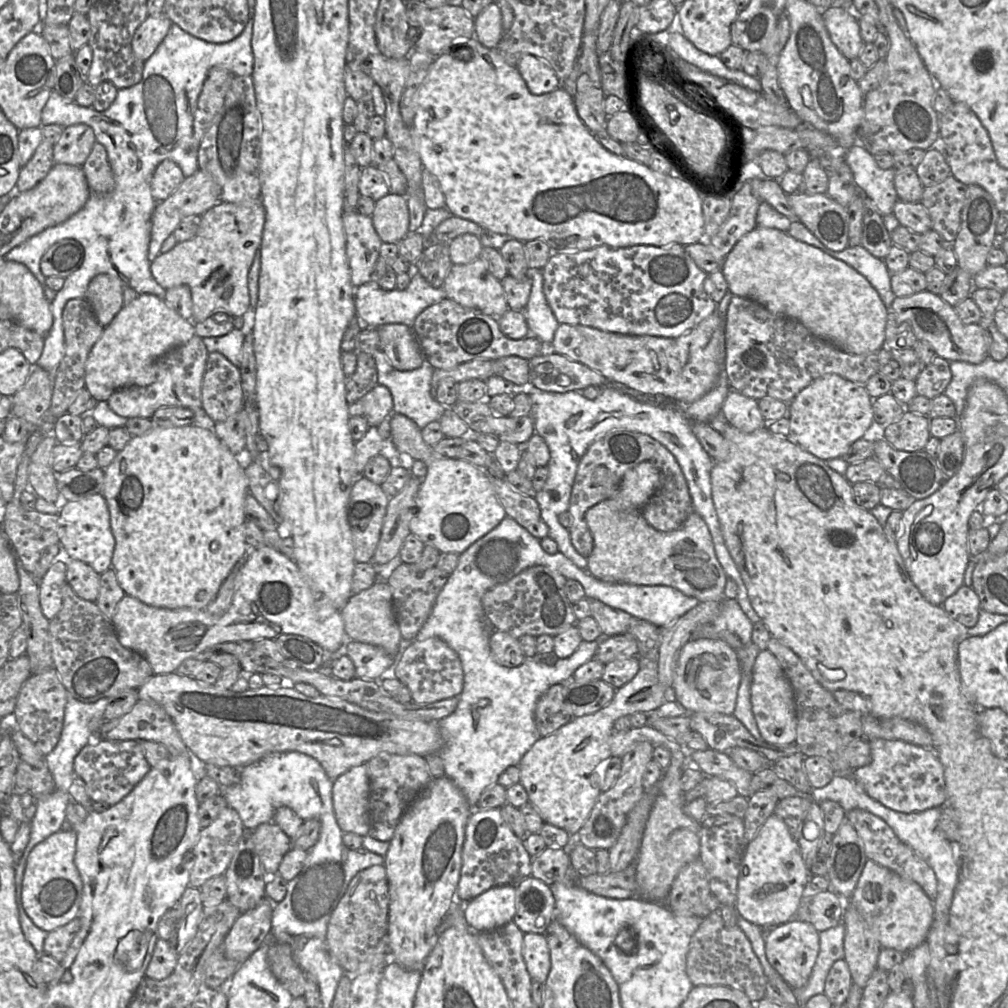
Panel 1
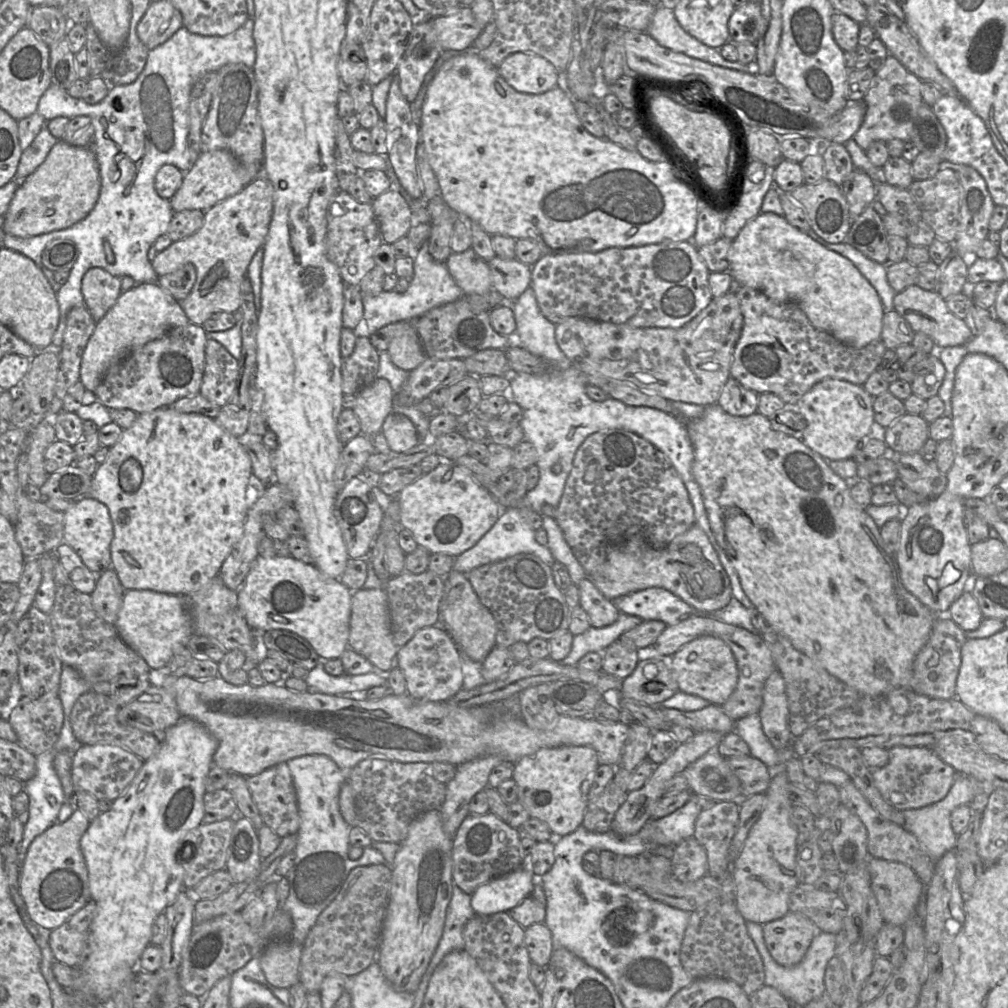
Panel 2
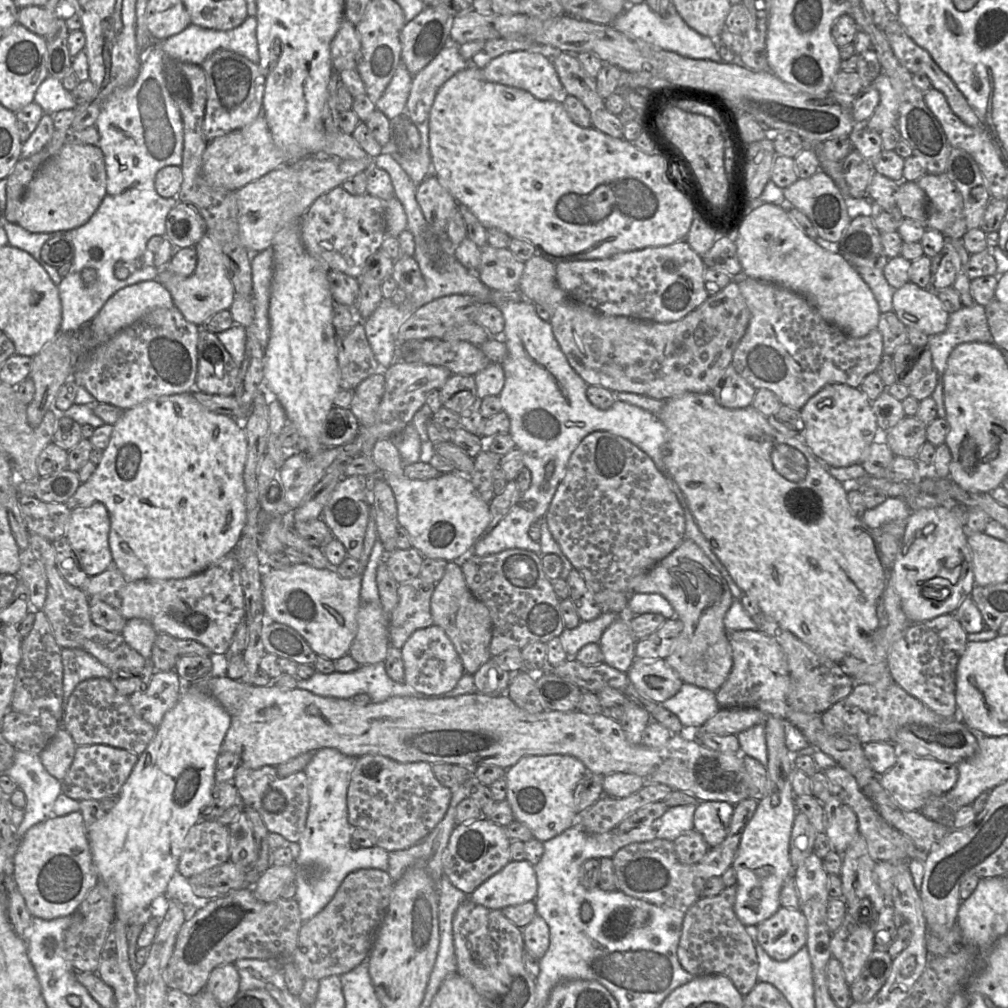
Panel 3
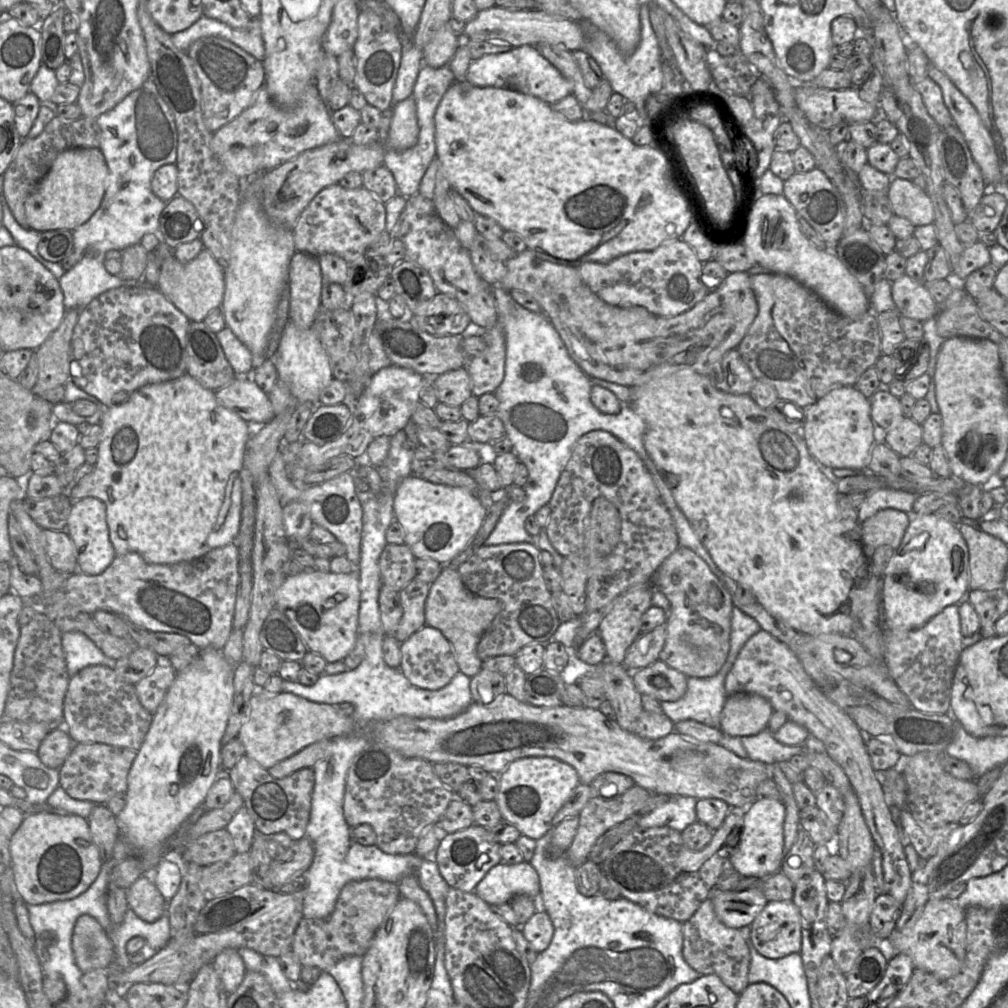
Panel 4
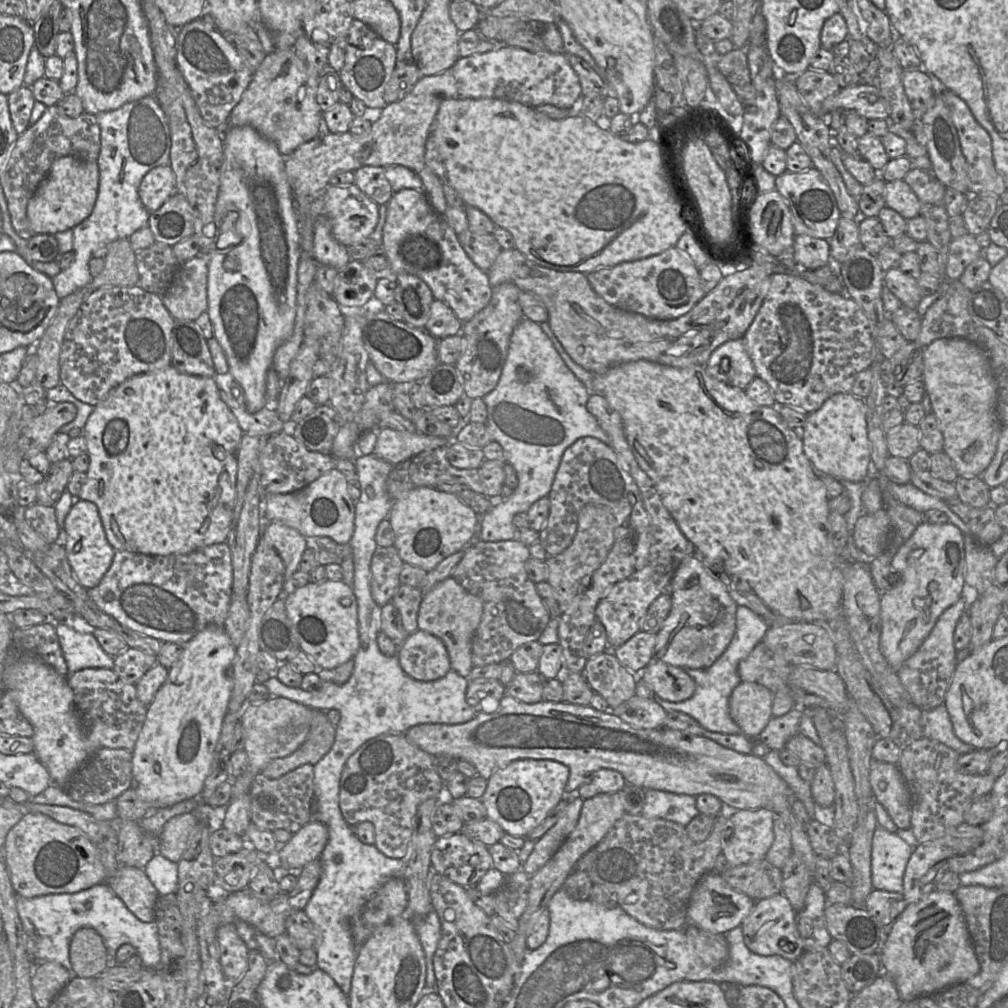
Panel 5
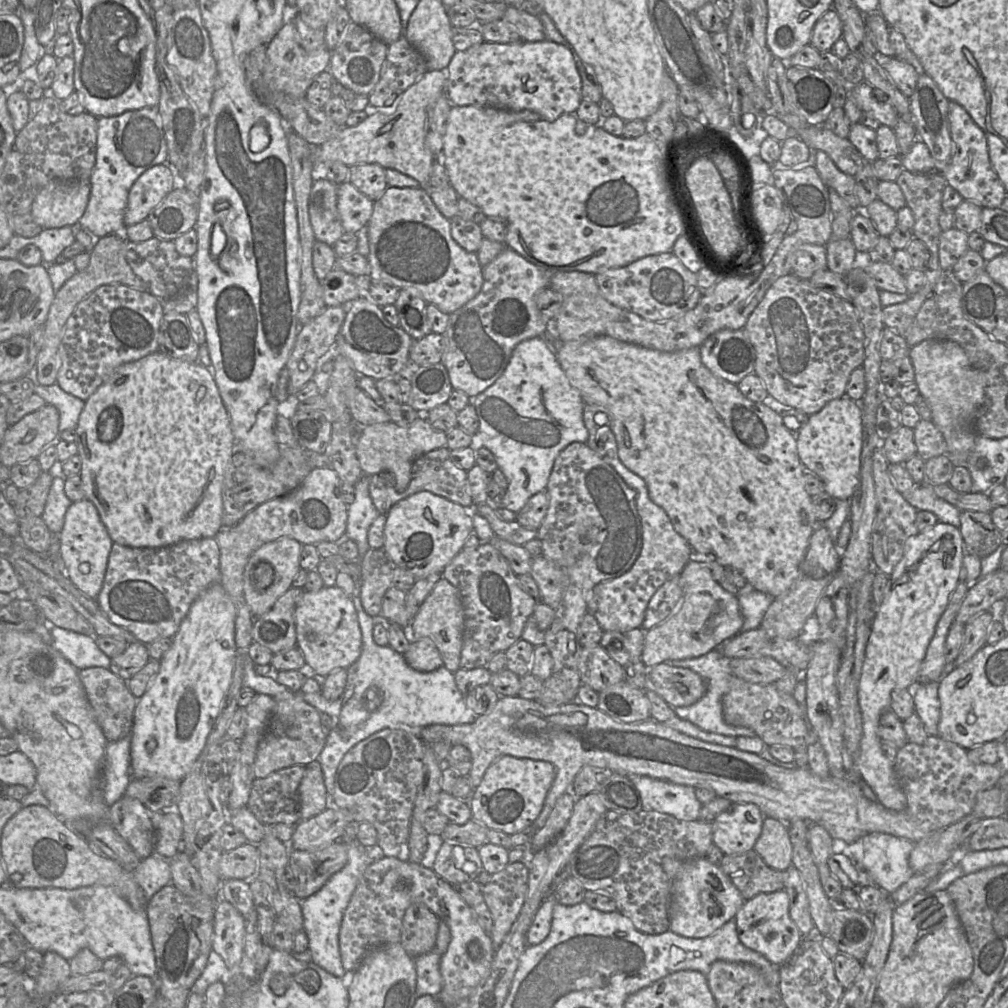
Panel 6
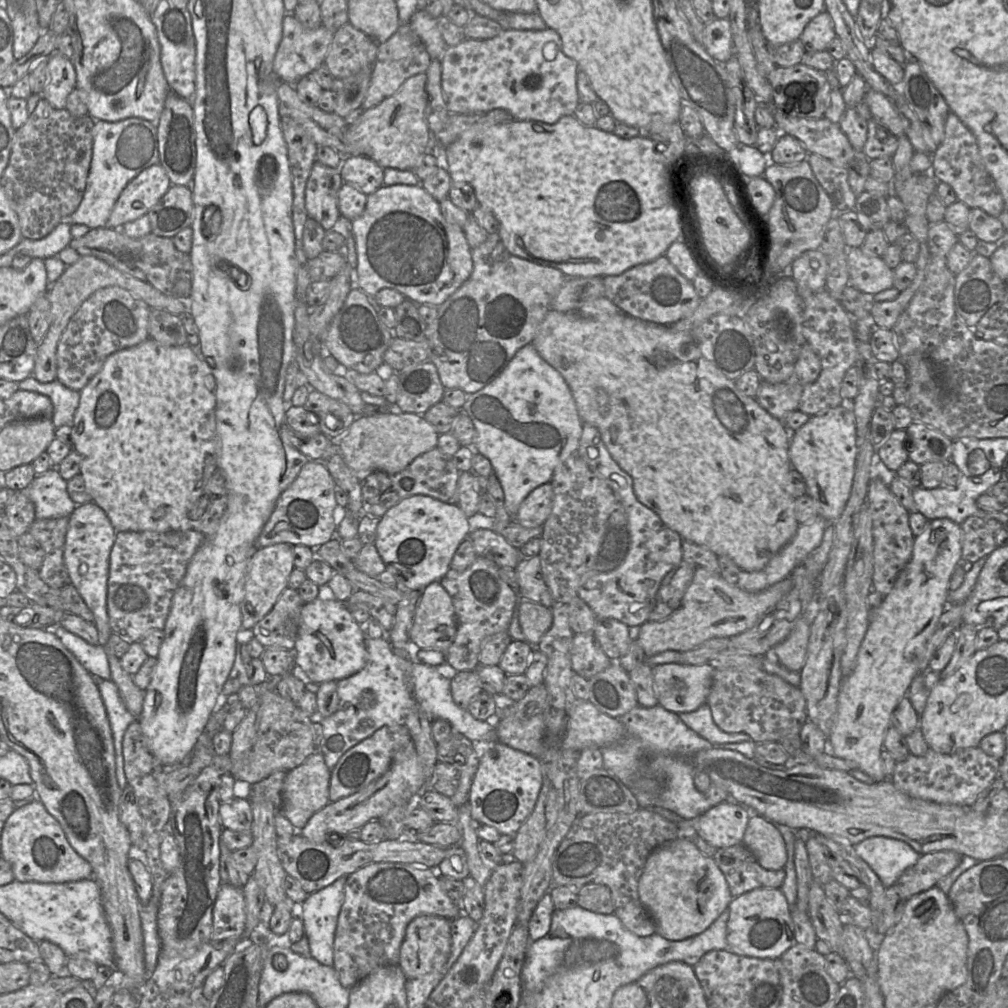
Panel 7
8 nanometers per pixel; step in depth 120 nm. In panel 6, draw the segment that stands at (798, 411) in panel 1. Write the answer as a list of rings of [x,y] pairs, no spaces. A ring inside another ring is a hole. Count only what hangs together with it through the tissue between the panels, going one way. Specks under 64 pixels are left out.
[[[847,396],[829,401],[795,433],[802,464],[824,483],[825,492],[835,499],[851,499],[860,480],[863,446],[862,409]]]

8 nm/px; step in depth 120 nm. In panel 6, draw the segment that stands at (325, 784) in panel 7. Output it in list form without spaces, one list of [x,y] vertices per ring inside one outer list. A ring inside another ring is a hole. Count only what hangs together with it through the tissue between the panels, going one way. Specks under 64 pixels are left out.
[[[316,759],[305,765],[304,774],[298,787],[300,820],[320,814],[327,808],[335,807],[327,794],[321,765]]]

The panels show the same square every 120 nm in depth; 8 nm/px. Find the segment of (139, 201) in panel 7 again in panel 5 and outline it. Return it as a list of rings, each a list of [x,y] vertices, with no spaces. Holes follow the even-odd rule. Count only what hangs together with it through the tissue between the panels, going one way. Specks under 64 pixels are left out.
[[[170,165],[151,169],[142,179],[138,193],[144,207],[153,213],[175,192],[175,175]]]

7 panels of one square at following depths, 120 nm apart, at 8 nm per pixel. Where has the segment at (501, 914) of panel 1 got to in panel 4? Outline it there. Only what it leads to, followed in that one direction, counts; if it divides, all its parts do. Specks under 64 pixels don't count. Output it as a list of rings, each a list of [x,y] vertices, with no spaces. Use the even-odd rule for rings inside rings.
[[[523,861],[515,865],[499,863],[489,870],[474,892],[489,905],[509,903],[515,896],[521,894],[538,899],[540,882],[537,872],[529,862]]]

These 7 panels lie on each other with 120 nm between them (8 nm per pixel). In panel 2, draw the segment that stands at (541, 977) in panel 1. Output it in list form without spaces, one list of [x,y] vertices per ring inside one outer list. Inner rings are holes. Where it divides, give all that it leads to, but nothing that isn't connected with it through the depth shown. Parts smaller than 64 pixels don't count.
[[[536,923],[525,929],[524,944],[531,963],[546,968],[555,949],[552,934],[544,923]]]

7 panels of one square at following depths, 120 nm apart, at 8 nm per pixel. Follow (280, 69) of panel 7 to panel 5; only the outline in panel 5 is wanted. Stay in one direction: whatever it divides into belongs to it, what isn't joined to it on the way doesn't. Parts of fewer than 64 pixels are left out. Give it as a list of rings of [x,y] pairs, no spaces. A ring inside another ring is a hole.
[[[292,49],[274,50],[254,72],[241,100],[232,110],[227,127],[251,126],[273,142],[285,158],[324,130],[323,112],[316,101],[319,74],[297,57]]]

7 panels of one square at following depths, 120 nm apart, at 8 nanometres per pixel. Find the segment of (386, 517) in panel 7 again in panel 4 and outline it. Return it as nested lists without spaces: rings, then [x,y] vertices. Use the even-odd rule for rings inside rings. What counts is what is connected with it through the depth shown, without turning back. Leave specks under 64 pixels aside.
[[[414,475],[405,477],[394,497],[394,520],[404,530],[406,544],[416,558],[430,557],[446,564],[467,546],[487,515],[474,492],[462,487],[435,484]]]

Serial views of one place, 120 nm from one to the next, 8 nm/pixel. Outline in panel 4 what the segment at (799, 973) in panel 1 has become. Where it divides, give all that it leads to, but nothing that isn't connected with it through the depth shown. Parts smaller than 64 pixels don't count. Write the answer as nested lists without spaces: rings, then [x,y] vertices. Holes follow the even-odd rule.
[[[791,900],[768,901],[750,924],[750,937],[759,954],[779,959],[801,950],[801,921]]]

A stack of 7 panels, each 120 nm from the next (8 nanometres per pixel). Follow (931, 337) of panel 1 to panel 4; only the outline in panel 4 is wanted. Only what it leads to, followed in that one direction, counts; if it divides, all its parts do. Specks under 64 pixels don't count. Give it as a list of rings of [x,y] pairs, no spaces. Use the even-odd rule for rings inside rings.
[[[904,274],[891,283],[891,294],[897,312],[904,317],[923,322],[937,317],[937,304],[926,288],[925,284]]]

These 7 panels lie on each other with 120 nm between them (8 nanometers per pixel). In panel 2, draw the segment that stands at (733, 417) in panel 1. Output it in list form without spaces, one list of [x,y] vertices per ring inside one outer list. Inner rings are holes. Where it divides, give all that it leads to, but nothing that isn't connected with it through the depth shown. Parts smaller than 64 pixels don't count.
[[[729,377],[718,398],[717,404],[733,416],[749,416],[757,412],[759,394],[745,388]]]

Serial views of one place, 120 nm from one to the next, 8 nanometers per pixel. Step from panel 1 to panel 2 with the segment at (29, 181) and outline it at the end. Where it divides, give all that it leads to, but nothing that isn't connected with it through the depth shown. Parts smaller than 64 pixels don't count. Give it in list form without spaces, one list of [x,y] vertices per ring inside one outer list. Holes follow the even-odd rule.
[[[47,121],[28,148],[22,151],[15,180],[21,182],[32,174],[46,159],[56,139],[47,128]]]

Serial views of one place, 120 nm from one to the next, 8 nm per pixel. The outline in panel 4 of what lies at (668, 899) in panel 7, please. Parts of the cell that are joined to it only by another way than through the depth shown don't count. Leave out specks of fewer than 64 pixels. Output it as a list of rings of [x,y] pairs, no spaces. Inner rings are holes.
[[[757,888],[742,892],[713,889],[709,898],[718,919],[725,926],[735,929],[750,926],[768,902]]]

